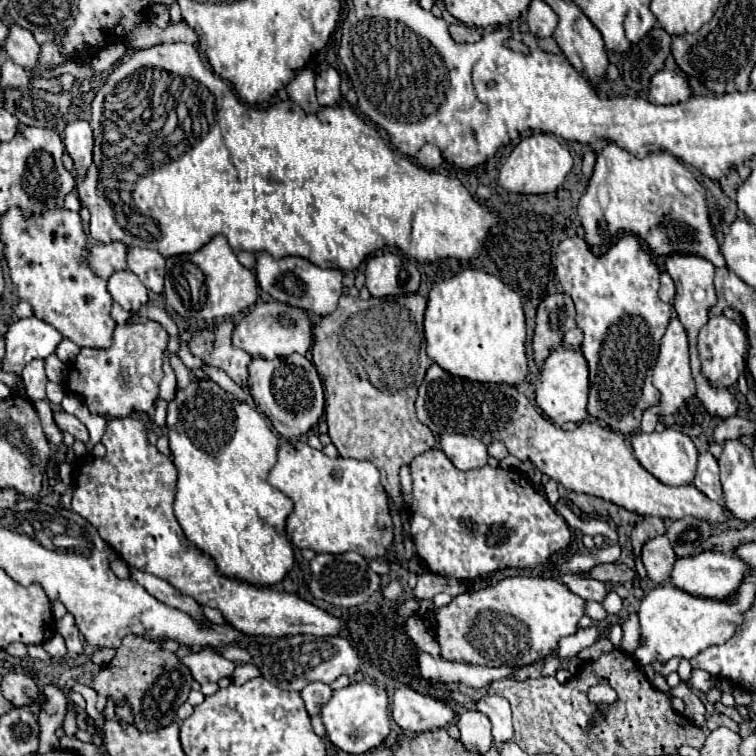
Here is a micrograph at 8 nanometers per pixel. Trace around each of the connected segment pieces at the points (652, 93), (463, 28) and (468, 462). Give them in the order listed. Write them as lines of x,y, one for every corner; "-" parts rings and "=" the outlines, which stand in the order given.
661,69
653,75
651,87
649,87
649,99
657,105
673,105
673,103
685,103
693,97
693,89
685,77
681,77
675,71
=
449,25
449,33
453,37
453,41
457,43
475,43
481,39
481,33
479,29
475,27
467,27
467,25
=
443,433
439,435
439,447
461,471
483,467
487,463
487,447
483,445
483,441
471,435

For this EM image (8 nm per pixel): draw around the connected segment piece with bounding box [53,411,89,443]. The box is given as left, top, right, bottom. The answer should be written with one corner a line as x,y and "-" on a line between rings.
53,411
53,419
55,419
55,423
57,423
57,427
61,431
71,433
75,439
79,439
83,443
89,441
89,431
77,417
73,417
73,415
65,413
65,411

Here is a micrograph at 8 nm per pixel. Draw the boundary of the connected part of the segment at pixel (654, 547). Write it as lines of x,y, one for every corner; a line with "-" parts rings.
661,535
661,537
649,539
643,545
641,559
647,569
649,579
655,583
665,583
665,581
669,581
669,575
677,561
677,555
673,553
669,539
665,535

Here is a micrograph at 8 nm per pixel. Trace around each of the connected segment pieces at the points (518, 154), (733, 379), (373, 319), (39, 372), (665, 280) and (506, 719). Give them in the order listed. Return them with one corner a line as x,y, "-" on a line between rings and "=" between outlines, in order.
533,133
517,143
511,155
499,169
499,183
513,193
553,193
573,167
573,157
569,151
547,133
=
713,315
701,329
699,329
699,359
703,373
715,387
731,387
737,383
737,377
745,369
747,359
747,335
735,321
727,319
725,315
=
401,295
401,297
387,297
387,299
369,299
369,301
361,301
359,297
341,297
339,301
339,307
315,321
315,327
313,327
313,365
317,367
317,373
323,381
323,387
325,387
325,419
327,419
327,425
329,425
329,437
333,441
333,445
337,447
339,455
341,457
353,457
353,459
365,459
365,461
371,461
379,473
381,473
381,485
385,487
387,495
393,499
395,503
395,509
401,509
401,503
399,503
399,467
409,463
413,457
421,455
423,451
429,451
435,447
435,437
433,433
417,419
415,415
415,397
417,397
417,387
419,383
423,381
425,377
425,371
429,369
429,365
433,363
427,353
425,353
425,337
423,337
423,317
425,317
425,307
427,307
427,301
421,297
421,295
=
33,359
31,363
25,365
25,369
21,371
25,389
27,389
27,397
31,401
39,401
45,399
45,359
=
667,271
661,273
661,287
659,287
659,299
663,299
665,303
671,303
675,297
675,283
669,277
=
483,695
477,701
477,711
485,713
493,725
493,739
495,743
511,741
513,737
513,725
511,725
511,707
505,697
501,695

